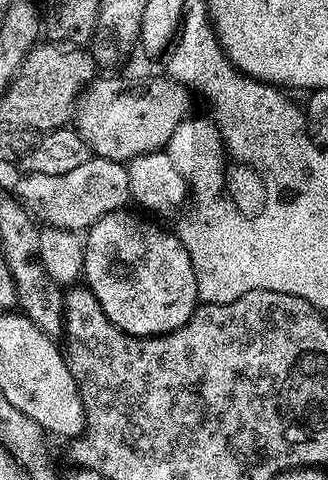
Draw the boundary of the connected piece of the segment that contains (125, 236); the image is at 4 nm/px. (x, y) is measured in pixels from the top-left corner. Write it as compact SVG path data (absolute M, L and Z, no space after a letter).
M101 217L86 232L85 245L90 247L91 251L84 249L83 272L85 279L95 279L95 285L91 292L96 295L97 301L101 305L103 312L109 317L113 325L117 325L126 335L138 335L140 337L150 337L153 335L166 335L163 330L166 327L169 333L178 332L180 329L175 323L183 328L189 321L197 304L200 302L197 293L197 281L193 271L187 269L187 252L184 255L177 253L175 243L141 243L141 231L121 231L121 227L115 227L119 223L115 217L113 219L104 219Z

